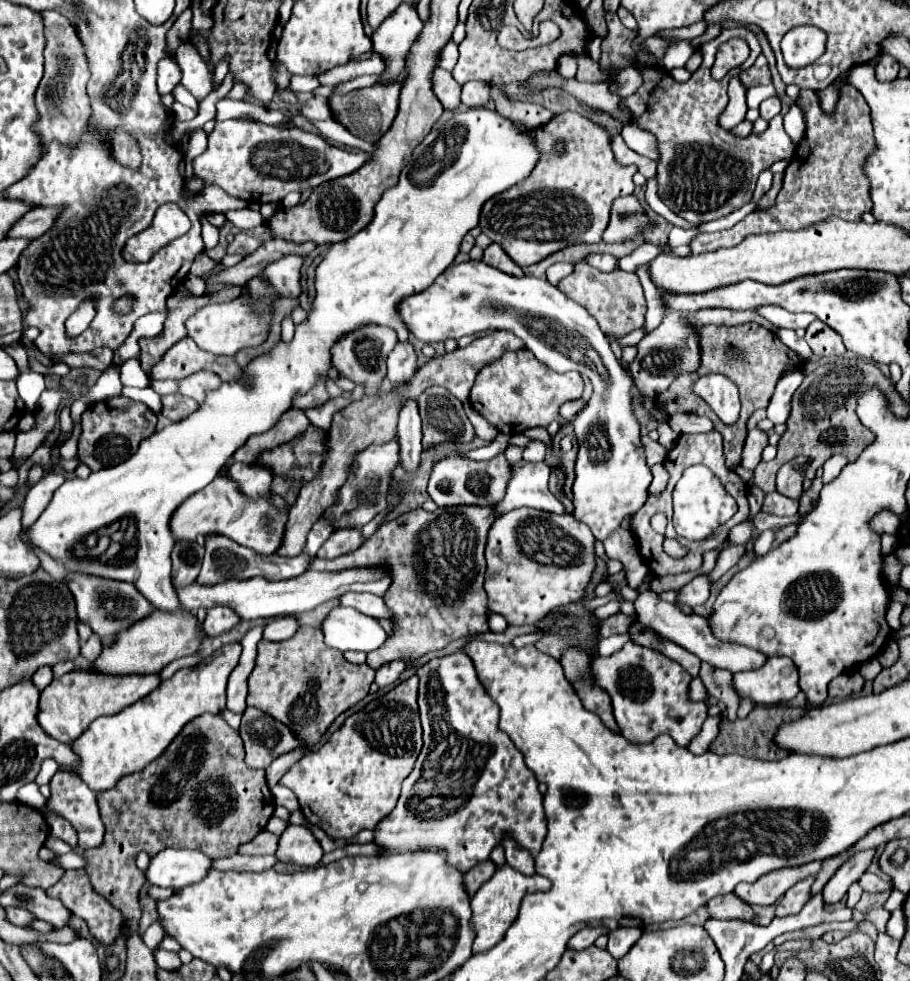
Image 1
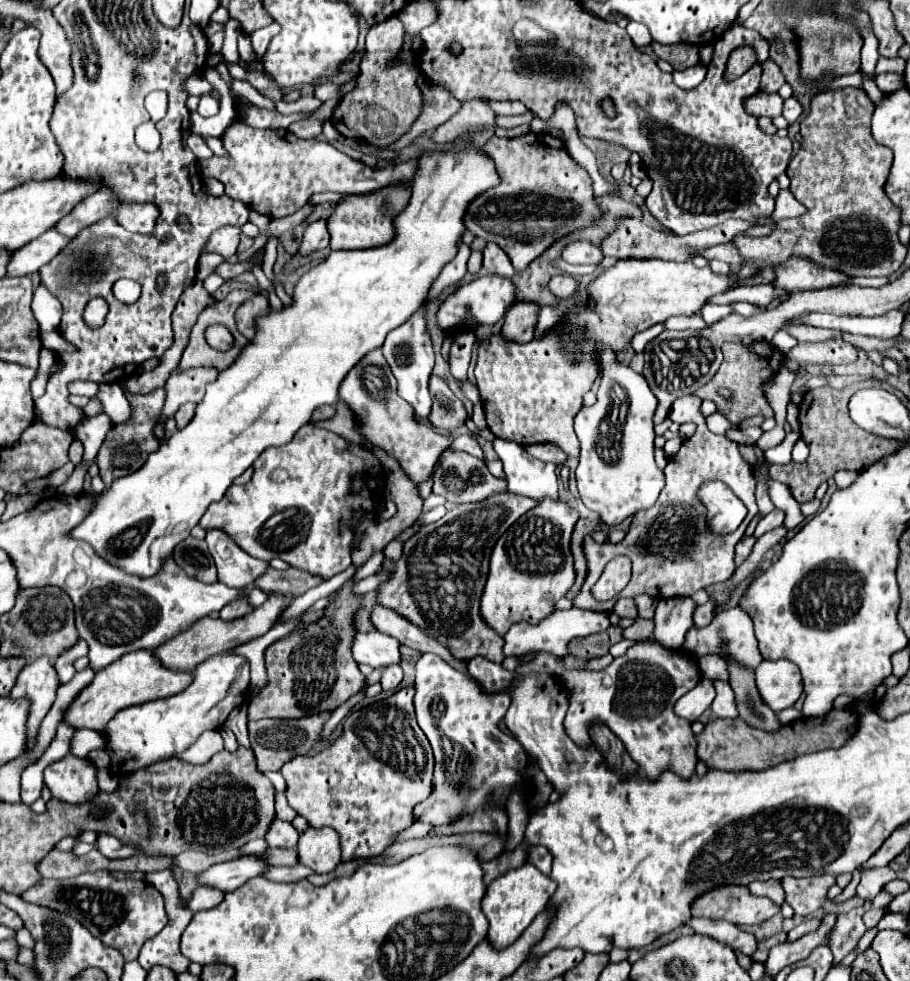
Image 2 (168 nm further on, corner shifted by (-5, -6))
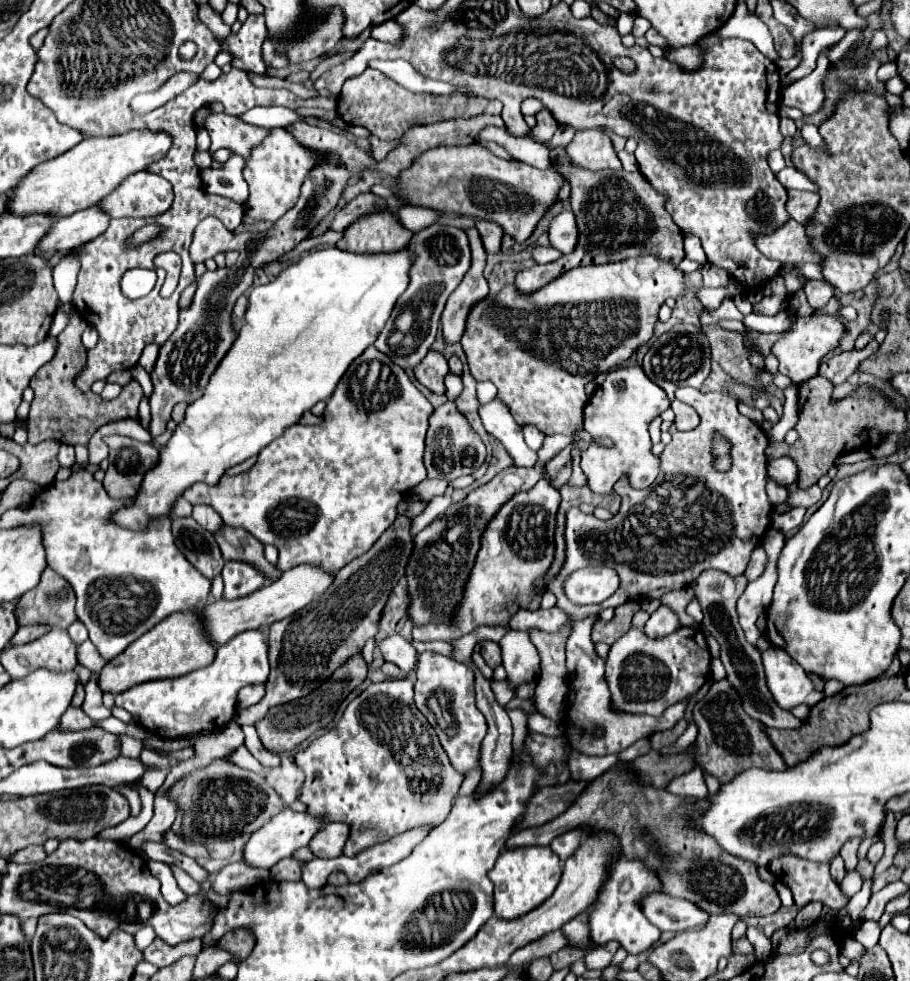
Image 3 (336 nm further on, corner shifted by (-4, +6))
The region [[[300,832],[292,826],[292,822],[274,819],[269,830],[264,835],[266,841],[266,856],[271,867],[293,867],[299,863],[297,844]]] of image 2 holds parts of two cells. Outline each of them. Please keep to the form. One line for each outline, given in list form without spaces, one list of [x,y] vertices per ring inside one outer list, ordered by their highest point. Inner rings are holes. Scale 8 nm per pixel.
[[[276,817],[264,835],[264,840],[268,844],[267,852],[271,849],[297,849],[299,839],[300,832],[292,826],[292,822]]]
[[[271,849],[266,856],[271,867],[293,867],[299,863],[297,849]]]

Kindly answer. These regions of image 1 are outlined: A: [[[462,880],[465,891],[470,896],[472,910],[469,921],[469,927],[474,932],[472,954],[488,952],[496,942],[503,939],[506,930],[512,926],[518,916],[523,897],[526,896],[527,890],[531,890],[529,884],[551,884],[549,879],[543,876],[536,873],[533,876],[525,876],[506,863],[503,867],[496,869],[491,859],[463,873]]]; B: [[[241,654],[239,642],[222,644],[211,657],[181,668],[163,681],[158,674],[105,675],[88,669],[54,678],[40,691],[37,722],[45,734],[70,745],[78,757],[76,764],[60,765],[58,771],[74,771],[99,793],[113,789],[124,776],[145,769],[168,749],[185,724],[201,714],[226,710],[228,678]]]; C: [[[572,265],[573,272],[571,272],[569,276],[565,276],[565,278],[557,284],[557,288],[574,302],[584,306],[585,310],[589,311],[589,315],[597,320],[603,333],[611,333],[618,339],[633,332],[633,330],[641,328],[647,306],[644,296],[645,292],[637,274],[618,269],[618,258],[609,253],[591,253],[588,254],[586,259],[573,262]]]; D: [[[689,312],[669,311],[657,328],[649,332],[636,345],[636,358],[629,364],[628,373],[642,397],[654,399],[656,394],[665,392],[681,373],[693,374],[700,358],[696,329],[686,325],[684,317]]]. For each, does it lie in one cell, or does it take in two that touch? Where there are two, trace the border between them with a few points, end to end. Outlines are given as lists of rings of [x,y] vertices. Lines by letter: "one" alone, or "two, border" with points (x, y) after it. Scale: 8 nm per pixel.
A: two, border (496, 869), (492, 876), (472, 897)
B: two, border (160, 681), (154, 689), (117, 713), (97, 717), (70, 745)
C: two, border (586, 259), (590, 265), (603, 271), (617, 269)
D: one

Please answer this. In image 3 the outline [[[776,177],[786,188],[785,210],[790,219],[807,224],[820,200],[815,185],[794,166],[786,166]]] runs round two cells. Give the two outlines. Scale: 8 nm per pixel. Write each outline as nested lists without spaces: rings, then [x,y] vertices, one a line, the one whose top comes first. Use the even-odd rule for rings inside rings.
[[[786,166],[783,170],[780,170],[776,177],[786,189],[816,192],[816,187],[813,182],[810,182],[794,166]]]
[[[786,189],[785,210],[790,219],[804,225],[809,222],[818,204],[819,196],[813,191]]]

